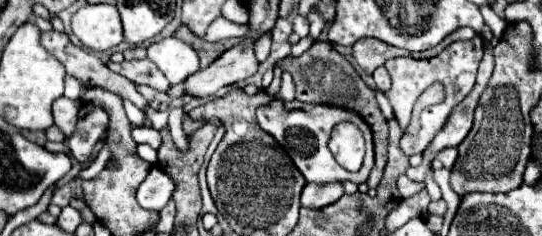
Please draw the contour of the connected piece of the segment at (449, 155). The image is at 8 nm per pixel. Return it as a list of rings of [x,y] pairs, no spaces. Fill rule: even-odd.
[[[445,147],[443,151],[437,153],[437,159],[443,163],[445,169],[451,169],[453,163],[455,163],[455,159],[457,159],[457,149],[455,147]]]

